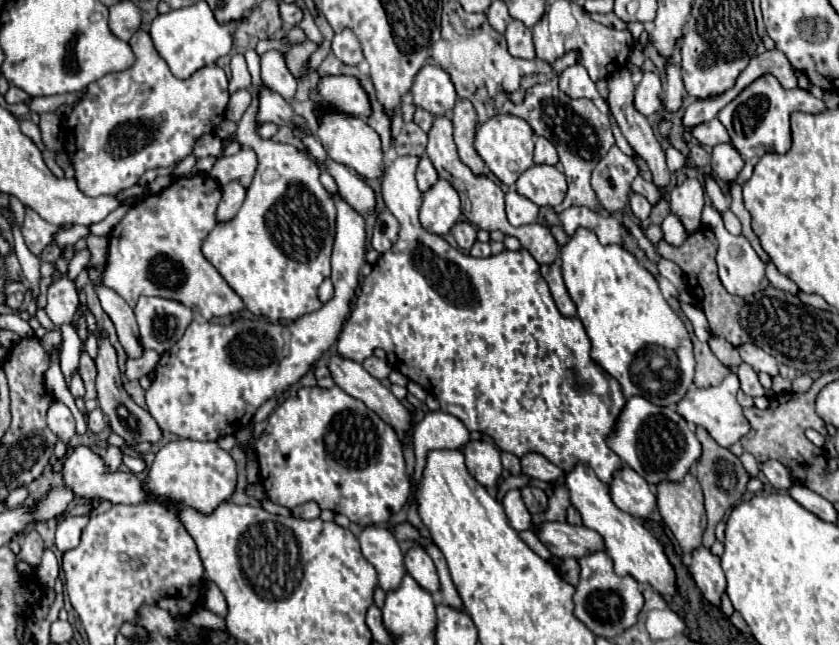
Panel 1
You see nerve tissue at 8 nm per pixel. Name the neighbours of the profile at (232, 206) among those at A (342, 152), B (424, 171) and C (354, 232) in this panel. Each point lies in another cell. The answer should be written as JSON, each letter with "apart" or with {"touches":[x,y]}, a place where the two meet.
{"A":"apart","B":"apart","C":"apart"}

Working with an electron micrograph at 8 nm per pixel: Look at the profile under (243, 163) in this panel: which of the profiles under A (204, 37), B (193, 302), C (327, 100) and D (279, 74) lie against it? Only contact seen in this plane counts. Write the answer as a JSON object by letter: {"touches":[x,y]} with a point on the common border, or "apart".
{"A":"apart","B":{"touches":[214,180]},"C":"apart","D":"apart"}

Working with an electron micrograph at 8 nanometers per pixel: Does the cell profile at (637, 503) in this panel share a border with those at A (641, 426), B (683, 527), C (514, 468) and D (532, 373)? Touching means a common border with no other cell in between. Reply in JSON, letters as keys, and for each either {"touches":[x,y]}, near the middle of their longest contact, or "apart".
{"A":{"touches":[639,475]},"B":{"touches":[655,497]},"C":"apart","D":{"touches":[612,474]}}

